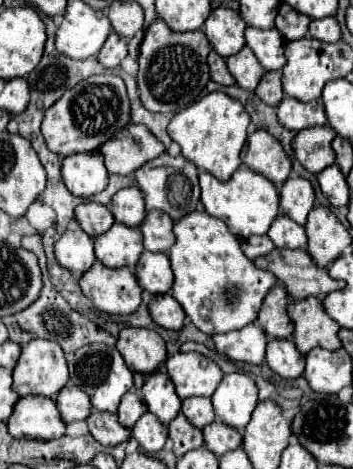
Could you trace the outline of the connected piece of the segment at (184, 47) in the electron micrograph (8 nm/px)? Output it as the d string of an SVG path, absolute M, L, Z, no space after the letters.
M155 20L147 30L139 50L139 74L137 84L141 102L151 112L179 112L193 104L205 84L209 82L207 54L211 46L203 34L197 32L171 32L163 20Z

